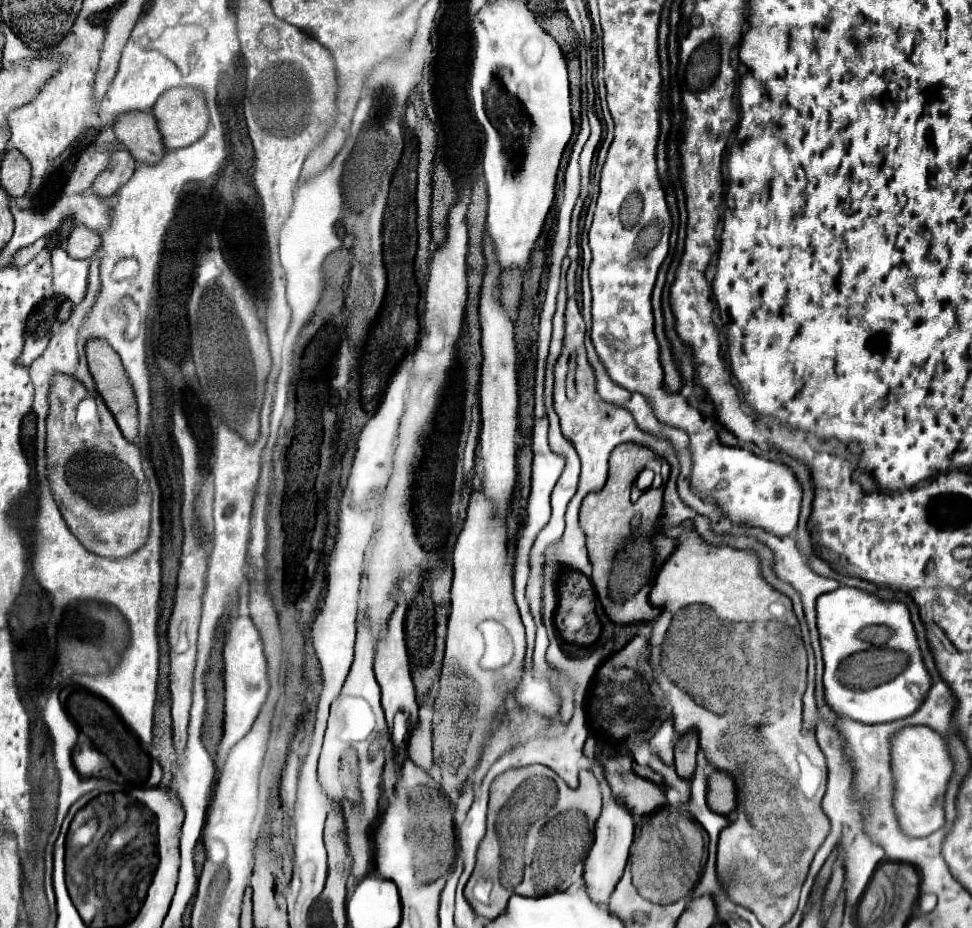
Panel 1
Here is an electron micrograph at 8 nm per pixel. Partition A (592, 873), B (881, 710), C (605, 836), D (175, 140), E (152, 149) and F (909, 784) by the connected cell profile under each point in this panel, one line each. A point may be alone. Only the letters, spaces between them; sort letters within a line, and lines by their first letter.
A C
B
D
E
F

